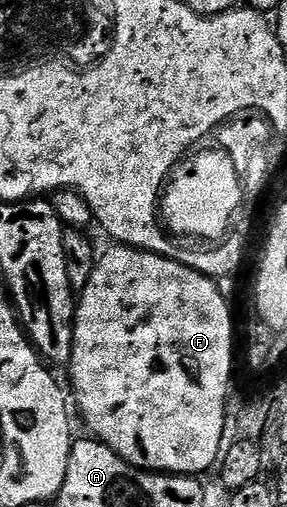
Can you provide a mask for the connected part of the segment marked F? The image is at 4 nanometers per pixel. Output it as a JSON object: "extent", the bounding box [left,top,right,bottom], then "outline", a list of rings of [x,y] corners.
{"extent":[67,246,233,477],"outline":[[[109,246],[97,258],[97,265],[91,274],[91,282],[79,294],[73,313],[73,353],[67,365],[69,380],[73,383],[71,396],[75,408],[81,411],[85,424],[92,435],[106,444],[119,458],[131,466],[142,468],[145,472],[164,472],[174,476],[196,477],[197,472],[205,472],[216,465],[220,438],[223,435],[225,400],[231,393],[229,379],[233,376],[233,316],[229,313],[230,301],[219,294],[216,283],[194,268],[180,264],[166,256],[154,252],[144,252],[141,248],[128,246]]]}

